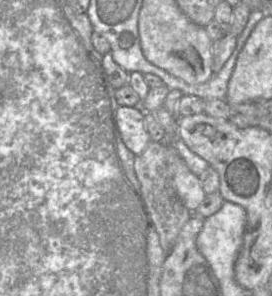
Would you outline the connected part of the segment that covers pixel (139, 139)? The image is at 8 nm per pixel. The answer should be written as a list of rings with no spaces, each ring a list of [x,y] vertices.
[[[118,106],[114,110],[114,123],[117,134],[125,146],[135,155],[140,155],[150,143],[151,138],[145,127],[145,112],[141,106]]]

